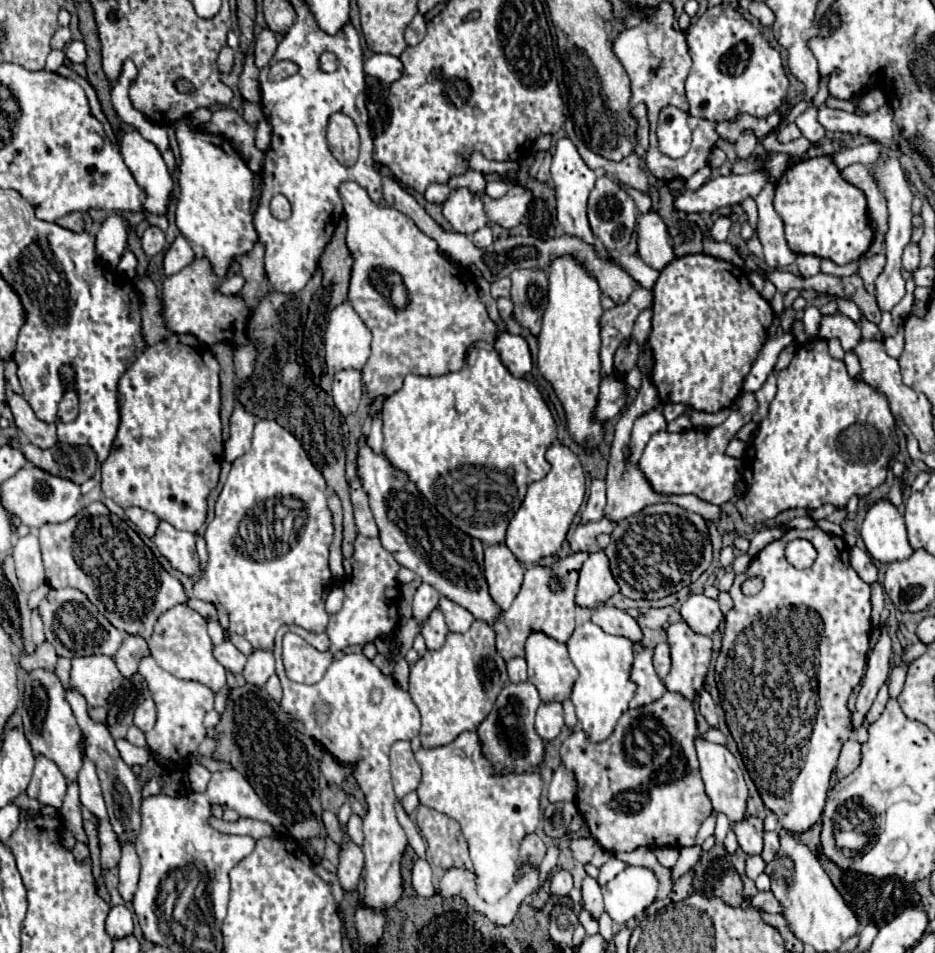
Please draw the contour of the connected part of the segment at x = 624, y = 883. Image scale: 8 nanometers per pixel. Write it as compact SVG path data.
M628 866L614 880L602 886L606 914L616 924L626 924L656 900L658 880L648 868Z

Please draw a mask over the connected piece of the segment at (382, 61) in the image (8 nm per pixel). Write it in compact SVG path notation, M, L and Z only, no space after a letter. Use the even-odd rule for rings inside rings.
M374 54L372 58L368 58L364 62L364 72L382 80L382 82L386 82L386 84L392 84L402 76L404 66L402 66L400 58L396 58L396 56Z

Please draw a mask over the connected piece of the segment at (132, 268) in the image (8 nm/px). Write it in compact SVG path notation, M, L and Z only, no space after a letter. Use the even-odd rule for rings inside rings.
M124 250L122 258L120 258L120 264L118 264L118 270L124 272L128 278L134 278L134 274L136 274L136 266L138 266L136 256L134 256L130 250Z

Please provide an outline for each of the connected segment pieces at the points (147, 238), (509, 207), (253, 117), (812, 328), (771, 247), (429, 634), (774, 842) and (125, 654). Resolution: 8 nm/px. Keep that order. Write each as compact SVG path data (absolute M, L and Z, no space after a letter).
M150 226L142 236L142 248L148 258L160 254L164 250L164 244L166 244L166 240L164 240L164 232L160 228Z
M512 186L506 196L500 200L484 200L484 210L488 212L490 224L500 224L502 228L514 228L522 222L528 202L532 200L532 194L522 186Z
M246 104L244 106L244 120L248 122L248 124L256 124L258 120L262 120L264 118L264 114L262 114L262 110L260 110L260 106L256 106L256 104Z
M808 306L804 308L804 332L816 332L816 328L820 328L820 318L822 314L818 314L818 308Z
M766 184L756 196L758 202L758 236L764 246L764 260L770 268L788 266L796 260L796 254L788 248L784 238L784 224L772 206L774 184Z
M434 610L428 620L424 622L422 626L422 636L426 640L426 646L430 650L438 650L444 640L446 640L446 634L448 634L448 628L446 628L446 622L444 622L444 616L440 610Z
M764 832L764 850L762 850L764 862L770 862L776 856L778 848L780 848L780 844L778 844L778 832Z
M126 636L114 660L116 660L120 674L124 678L128 678L128 676L134 676L138 672L138 662L144 656L150 656L146 640L140 638L140 636Z

